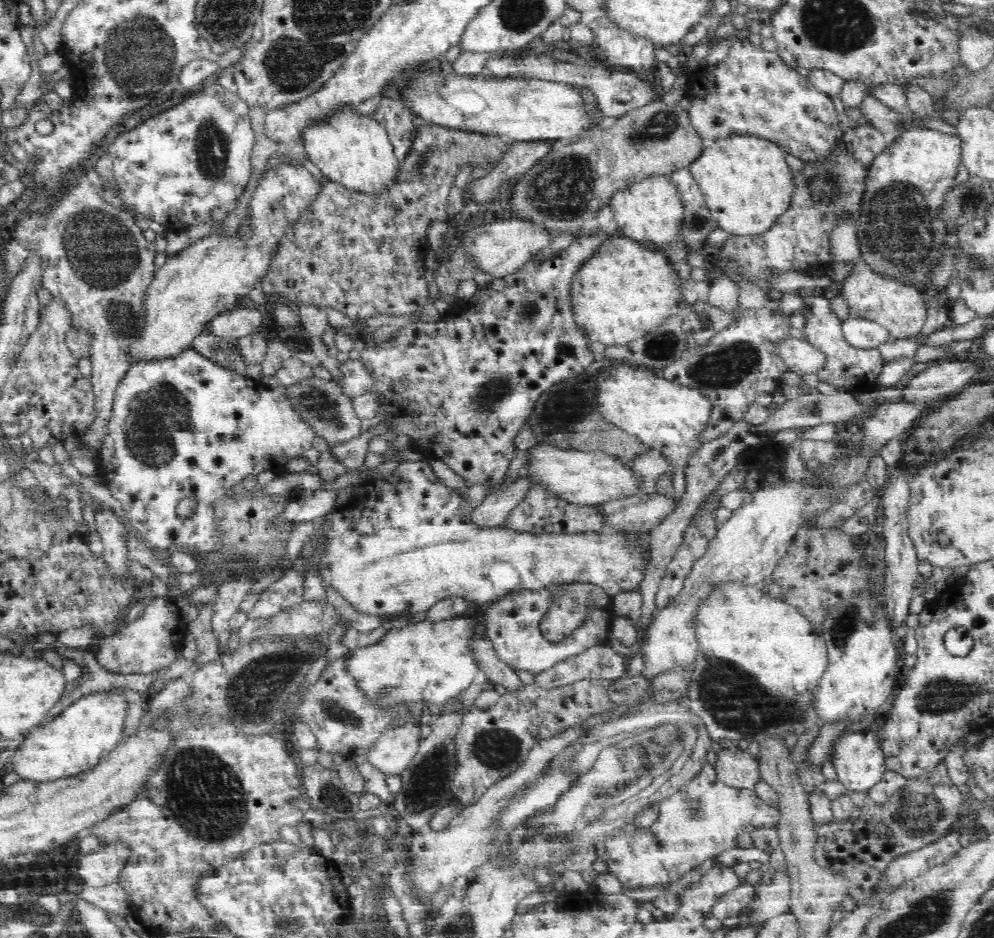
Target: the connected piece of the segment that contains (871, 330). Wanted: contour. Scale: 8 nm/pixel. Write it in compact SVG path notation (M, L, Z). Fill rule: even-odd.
M849 317L843 321L841 329L848 344L854 348L877 348L891 340L884 325L862 317Z

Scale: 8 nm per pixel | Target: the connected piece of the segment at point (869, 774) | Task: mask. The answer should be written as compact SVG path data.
M875 728L841 737L832 750L831 762L846 790L867 793L888 769Z

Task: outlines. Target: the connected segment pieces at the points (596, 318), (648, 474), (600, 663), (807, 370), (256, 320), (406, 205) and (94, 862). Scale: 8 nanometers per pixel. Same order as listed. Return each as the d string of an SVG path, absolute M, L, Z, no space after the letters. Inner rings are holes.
M617 234L574 275L571 286L574 320L577 327L586 333L590 342L601 342L604 346L628 344L648 334L656 326L664 324L664 320L669 316L690 309L684 302L682 290L680 290L682 284L684 279L678 276L664 252L652 248L651 245Z
M650 449L644 456L638 460L630 461L630 467L637 470L637 474L642 474L645 478L644 492L650 494L656 492L656 482L662 475L670 474L673 476L673 468L665 458L664 453L658 450Z
M608 641L602 642L540 672L535 676L534 684L542 688L558 688L585 679L612 682L626 676L627 663L627 657L614 652Z
M794 337L778 343L776 351L781 353L786 368L800 376L817 374L824 368L827 361L827 354L819 348L812 346L804 339Z
M239 306L233 311L218 314L216 318L212 318L212 320L210 320L208 324L206 324L206 333L220 338L225 338L228 342L234 339L242 338L243 336L249 335L250 333L254 332L254 330L258 326L260 326L262 320L262 312L263 308L257 307L248 309Z
M428 124L419 125L419 131L417 132L416 138L412 143L410 152L408 156L401 161L401 174L398 178L398 188L394 188L392 192L386 192L384 196L378 196L378 198L373 198L372 196L364 196L358 192L352 192L343 187L340 183L335 183L330 180L323 180L322 182L322 192L320 196L317 196L301 218L296 222L288 226L286 230L285 237L281 238L281 243L279 244L278 252L275 254L274 260L272 260L270 265L270 270L264 279L260 280L264 296L268 301L280 300L292 307L292 310L297 312L297 308L300 305L312 305L318 309L324 310L325 308L334 308L340 310L350 318L354 323L364 322L368 320L370 316L408 316L419 314L422 312L424 306L430 300L428 283L424 277L424 272L426 272L427 267L424 264L426 258L426 253L429 248L432 248L429 244L426 246L426 250L420 248L420 238L414 240L412 232L410 230L422 230L422 232L427 232L427 228L437 221L448 222L450 218L447 214L447 202L451 192L453 183L456 180L457 173L460 172L462 166L471 163L473 168L478 168L482 164L494 164L498 163L498 158L502 154L502 148L504 148L505 137L501 135L484 135L484 133L477 133L472 131L463 131L456 128L448 128L440 125ZM293 280L294 287L289 287L287 281Z
M112 843L106 847L100 845L95 851L80 858L80 868L78 868L80 880L91 888L102 888L102 886L119 882L119 874L127 864L128 853L126 846L122 846L122 843Z

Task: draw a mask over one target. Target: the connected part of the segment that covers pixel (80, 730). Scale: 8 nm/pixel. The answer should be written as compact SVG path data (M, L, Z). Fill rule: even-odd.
M116 690L90 692L80 696L70 708L48 724L34 726L18 752L11 753L10 765L21 779L46 782L80 775L106 758L122 738L126 716L126 699ZM16 754L16 756L12 756Z

